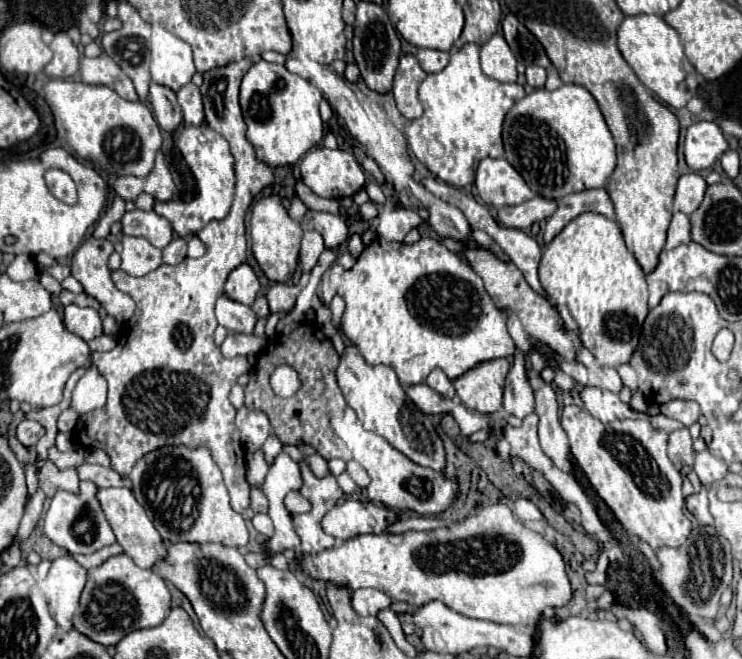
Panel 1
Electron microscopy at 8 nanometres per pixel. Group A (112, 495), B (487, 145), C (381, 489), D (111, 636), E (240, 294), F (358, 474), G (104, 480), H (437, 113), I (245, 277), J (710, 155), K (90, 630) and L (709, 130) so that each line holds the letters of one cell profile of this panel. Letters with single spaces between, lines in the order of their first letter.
A
B H
C
D K
E I
F
G
J L

